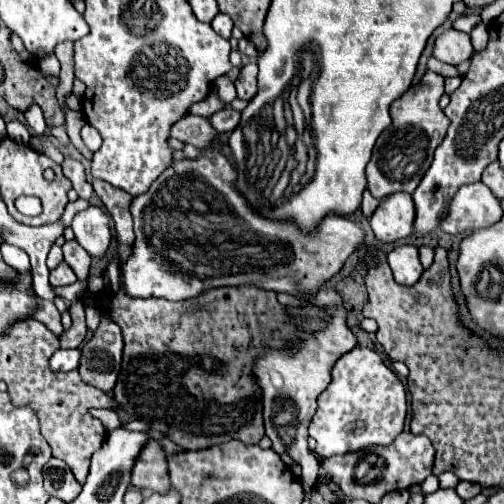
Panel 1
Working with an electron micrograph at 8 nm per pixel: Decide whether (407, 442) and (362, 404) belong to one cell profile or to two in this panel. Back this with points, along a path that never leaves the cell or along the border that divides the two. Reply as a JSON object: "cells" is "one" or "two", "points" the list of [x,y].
{"cells":"two","points":[[324,460],[335,455],[346,455],[347,453],[360,451],[364,448],[371,448],[372,446],[390,445],[395,440],[395,437],[404,431]]}

